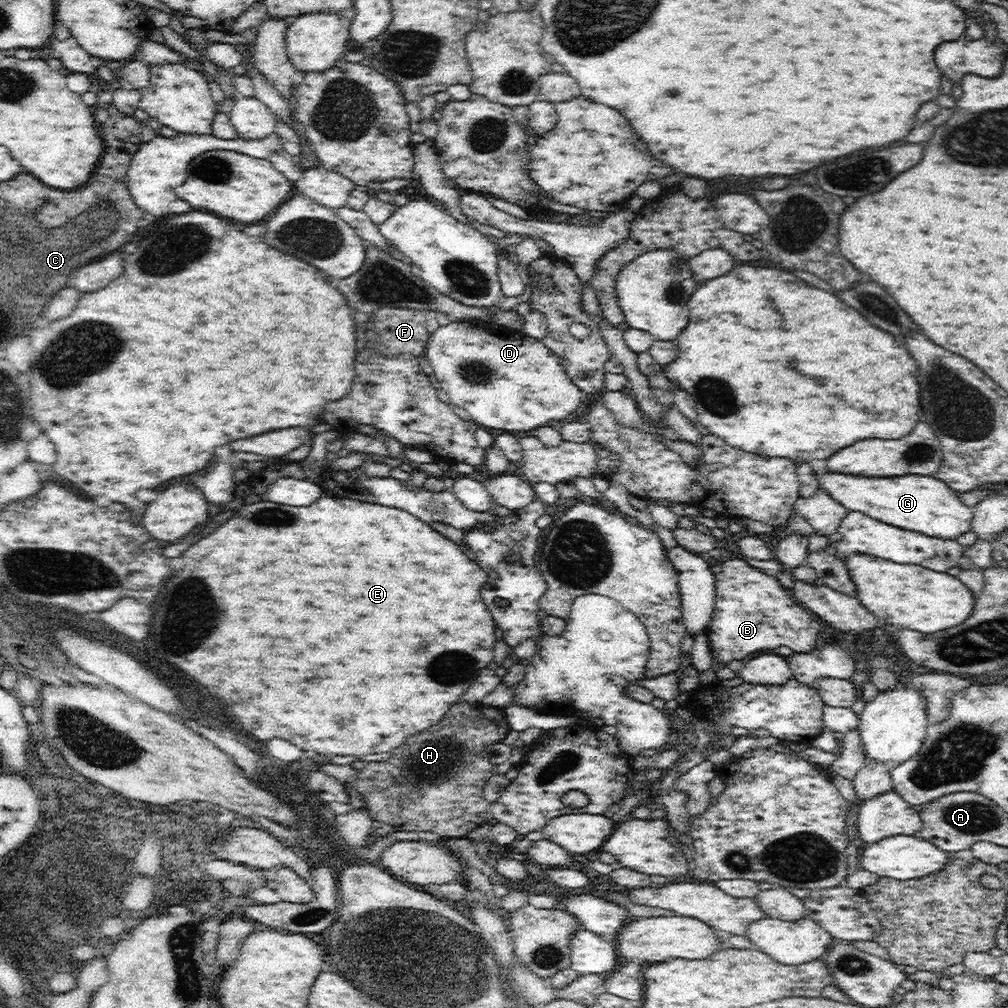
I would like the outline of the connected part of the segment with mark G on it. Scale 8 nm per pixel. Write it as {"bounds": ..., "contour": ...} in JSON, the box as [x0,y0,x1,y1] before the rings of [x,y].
{"bounds":[819,471,973,540],"contour":[[[827,471],[819,475],[819,484],[822,490],[828,492],[830,497],[836,499],[849,511],[861,512],[876,520],[882,520],[884,523],[888,522],[888,525],[894,527],[916,530],[916,532],[944,540],[954,540],[971,531],[973,512],[970,511],[970,507],[962,503],[958,494],[949,488],[948,484],[934,476],[910,474],[910,476],[902,476],[902,478],[856,478],[850,474],[832,474]]]}

